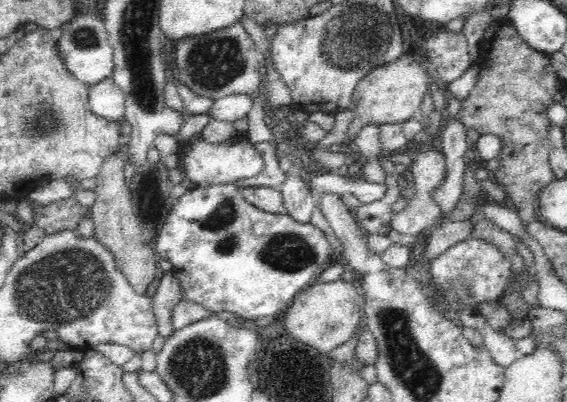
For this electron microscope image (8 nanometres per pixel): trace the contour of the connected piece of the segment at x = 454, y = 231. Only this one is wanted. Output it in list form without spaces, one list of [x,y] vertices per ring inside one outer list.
[[[469,219],[440,223],[432,228],[432,233],[425,245],[425,251],[422,253],[423,257],[431,262],[450,247],[467,240],[473,228],[475,225],[471,224]]]

